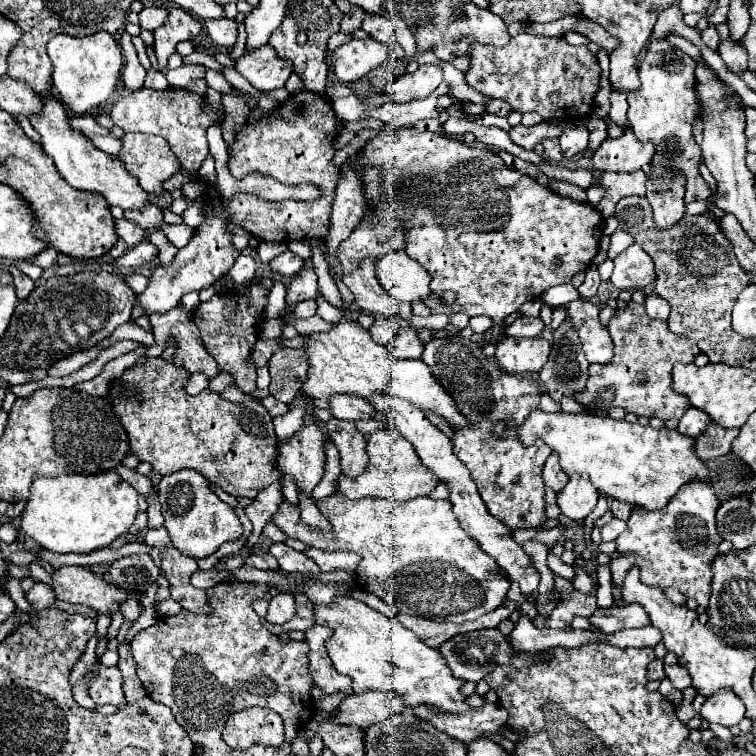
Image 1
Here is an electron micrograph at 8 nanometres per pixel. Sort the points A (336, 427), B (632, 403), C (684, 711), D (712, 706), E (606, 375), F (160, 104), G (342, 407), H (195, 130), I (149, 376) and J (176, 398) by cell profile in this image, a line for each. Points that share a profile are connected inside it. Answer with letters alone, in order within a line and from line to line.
A
B E
C
D
F H
G
I J

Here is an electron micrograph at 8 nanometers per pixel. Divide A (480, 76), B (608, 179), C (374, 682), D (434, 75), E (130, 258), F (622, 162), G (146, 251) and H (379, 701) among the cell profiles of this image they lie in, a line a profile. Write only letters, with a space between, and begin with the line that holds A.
A
B
C
D
E G
F
H

